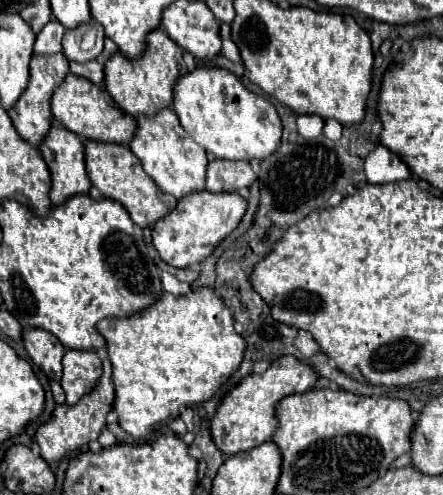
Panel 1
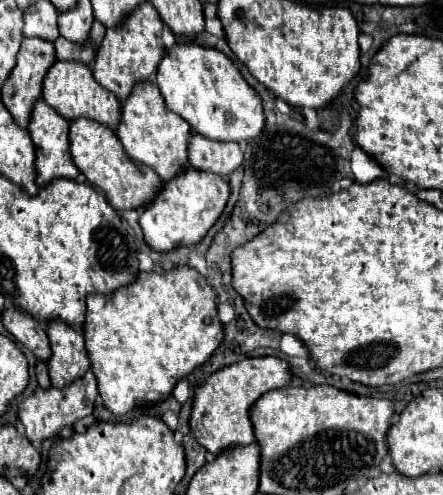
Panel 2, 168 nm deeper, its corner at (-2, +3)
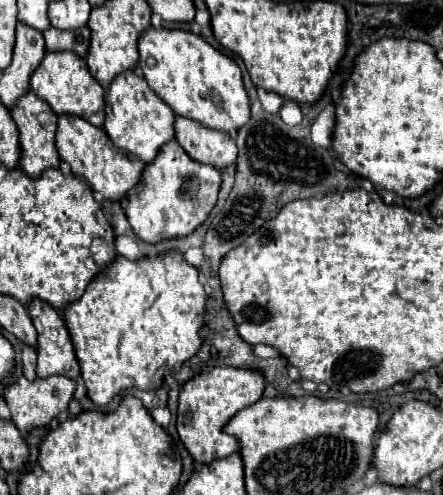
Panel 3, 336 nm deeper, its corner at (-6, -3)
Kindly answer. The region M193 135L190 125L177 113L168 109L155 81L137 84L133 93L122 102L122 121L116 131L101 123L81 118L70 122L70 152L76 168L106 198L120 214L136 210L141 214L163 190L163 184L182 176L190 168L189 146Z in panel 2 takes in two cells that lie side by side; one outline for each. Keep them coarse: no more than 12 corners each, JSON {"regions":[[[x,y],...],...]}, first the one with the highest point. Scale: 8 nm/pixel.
{"regions":[[[155,81],[122,102],[115,133],[163,183],[191,167],[192,129]],[[70,122],[72,160],[120,214],[163,190],[115,131]]]}

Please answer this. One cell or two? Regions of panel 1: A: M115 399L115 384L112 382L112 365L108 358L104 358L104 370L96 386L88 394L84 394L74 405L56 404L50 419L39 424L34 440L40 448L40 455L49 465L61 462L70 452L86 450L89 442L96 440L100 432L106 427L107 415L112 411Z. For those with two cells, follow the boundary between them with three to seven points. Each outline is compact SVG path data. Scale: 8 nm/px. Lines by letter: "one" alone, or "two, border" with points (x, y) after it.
A: one

